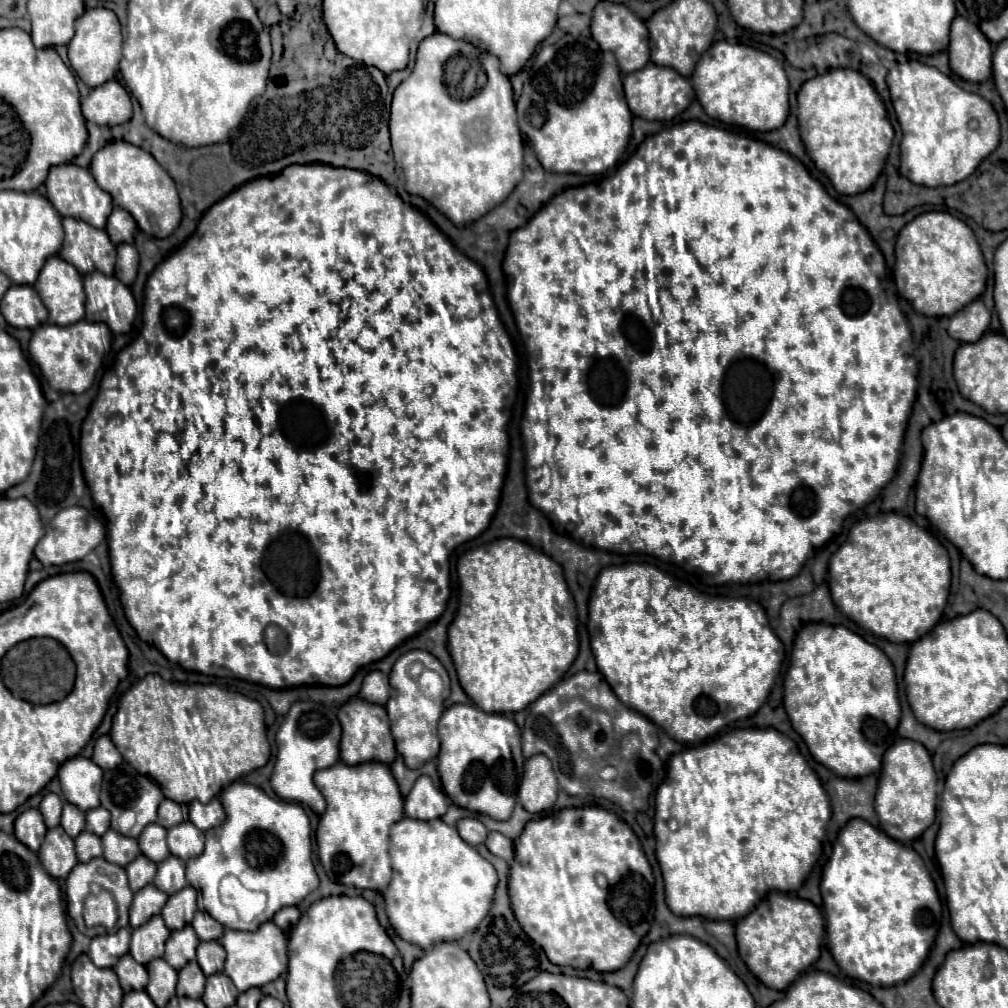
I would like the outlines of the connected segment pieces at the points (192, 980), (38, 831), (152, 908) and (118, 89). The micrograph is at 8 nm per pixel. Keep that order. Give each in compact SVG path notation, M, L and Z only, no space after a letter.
M192 960L182 970L178 970L176 994L178 996L188 996L188 998L200 998L204 984L206 984L206 976L200 970L198 962Z
M36 808L22 812L14 822L14 836L18 838L18 842L26 844L32 852L38 852L44 834L46 834L46 824L40 810Z
M148 884L146 888L140 888L134 894L134 902L130 906L130 926L136 928L142 924L142 920L148 920L150 916L160 914L162 904L166 904L168 894L158 890L154 884Z
M108 80L82 100L82 114L98 126L116 126L132 118L132 102L118 80Z

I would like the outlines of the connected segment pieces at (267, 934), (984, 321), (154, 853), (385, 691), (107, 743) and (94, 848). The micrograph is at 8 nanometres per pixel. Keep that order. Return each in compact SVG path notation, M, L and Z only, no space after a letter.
M264 922L260 924L258 930L254 932L238 932L224 928L224 936L220 938L220 944L226 950L226 962L224 962L224 972L230 976L234 986L240 992L246 992L252 986L264 986L278 976L286 974L288 968L288 942L284 932L274 924L274 922Z
M978 298L950 318L948 332L960 342L974 342L988 330L988 324L990 324L990 310Z
M148 824L142 834L138 836L138 844L144 856L150 856L154 862L162 862L166 856L170 856L170 850L166 846L166 828L160 824Z
M374 670L374 672L366 674L358 696L360 696L362 700L370 700L372 704L382 704L382 706L384 706L386 700L390 698L388 676L382 674L380 670Z
M104 734L104 736L100 736L100 738L96 740L92 760L94 760L102 770L116 768L116 766L122 762L122 756L120 756L118 748L114 746L114 742L110 740L108 734Z
M84 830L74 842L76 842L78 860L92 860L94 856L102 856L102 842L100 842L100 836L96 836L96 834Z

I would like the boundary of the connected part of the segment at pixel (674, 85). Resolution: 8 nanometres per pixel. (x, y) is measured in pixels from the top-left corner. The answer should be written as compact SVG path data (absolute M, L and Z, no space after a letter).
M652 62L646 64L642 70L624 76L624 92L632 114L644 120L672 120L676 114L684 112L694 98L694 90L688 78L680 76L672 68L656 66Z

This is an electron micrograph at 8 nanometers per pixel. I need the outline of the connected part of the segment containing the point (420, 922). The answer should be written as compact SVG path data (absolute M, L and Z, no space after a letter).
M404 816L390 830L392 882L384 892L386 914L398 936L420 948L434 942L460 940L490 910L498 876L474 846L466 844L454 826L438 820L412 820Z

